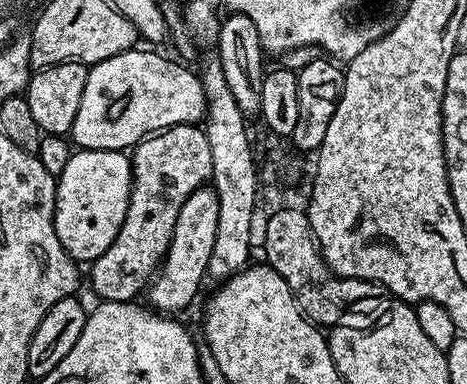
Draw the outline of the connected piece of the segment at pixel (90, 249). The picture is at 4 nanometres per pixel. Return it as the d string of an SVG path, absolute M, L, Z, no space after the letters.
M74 150L67 169L57 179L55 233L59 233L63 249L78 264L92 264L119 237L119 229L127 217L133 181L133 164L125 151Z

